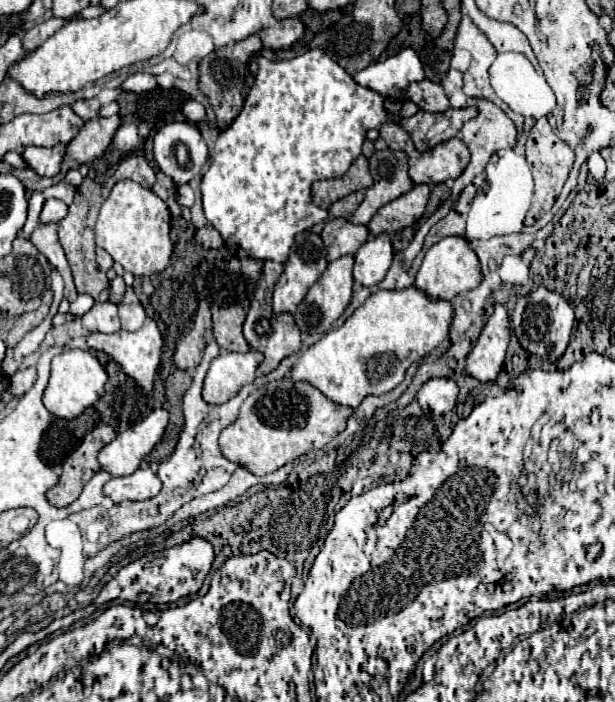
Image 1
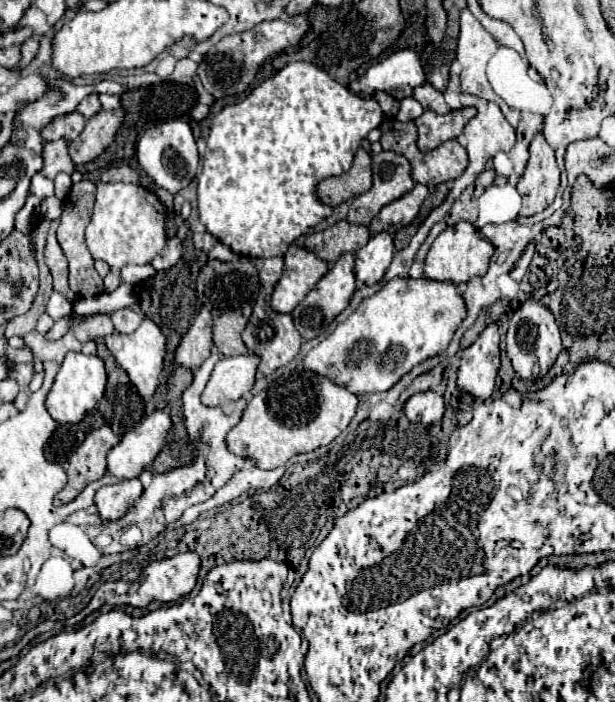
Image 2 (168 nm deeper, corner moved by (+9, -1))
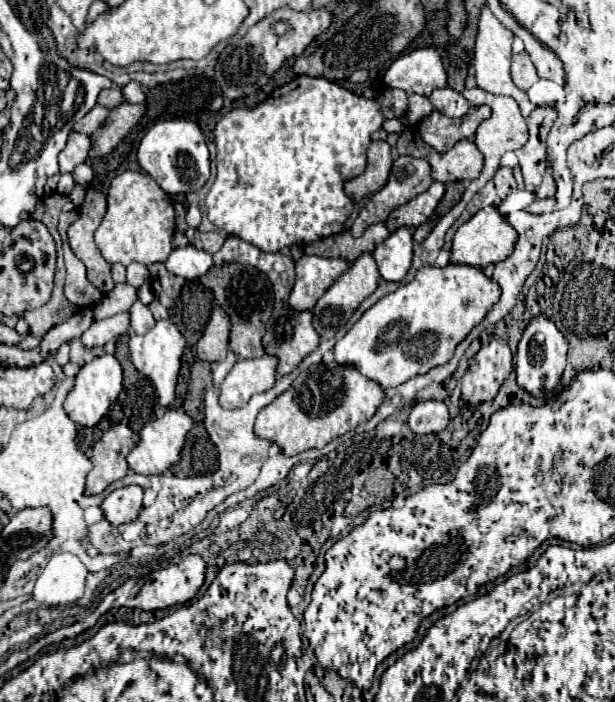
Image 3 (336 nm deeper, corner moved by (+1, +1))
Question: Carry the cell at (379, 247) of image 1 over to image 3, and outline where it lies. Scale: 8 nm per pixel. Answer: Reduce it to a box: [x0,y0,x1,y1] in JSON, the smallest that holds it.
[371,227,413,281]

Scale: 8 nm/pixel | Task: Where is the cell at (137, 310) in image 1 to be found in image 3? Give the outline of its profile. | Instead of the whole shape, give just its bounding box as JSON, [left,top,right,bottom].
[129,301,155,335]

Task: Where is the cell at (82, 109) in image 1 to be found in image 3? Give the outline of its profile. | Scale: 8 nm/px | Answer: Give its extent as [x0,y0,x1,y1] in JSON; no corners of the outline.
[97,89,123,109]

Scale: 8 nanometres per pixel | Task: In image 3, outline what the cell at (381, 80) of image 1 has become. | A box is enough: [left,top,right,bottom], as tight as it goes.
[383,49,447,95]

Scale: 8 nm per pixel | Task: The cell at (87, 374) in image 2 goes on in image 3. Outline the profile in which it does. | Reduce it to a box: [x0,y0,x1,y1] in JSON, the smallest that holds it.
[63,353,123,427]

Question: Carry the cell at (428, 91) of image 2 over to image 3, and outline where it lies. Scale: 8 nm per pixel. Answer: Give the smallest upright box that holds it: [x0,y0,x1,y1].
[429,87,471,117]

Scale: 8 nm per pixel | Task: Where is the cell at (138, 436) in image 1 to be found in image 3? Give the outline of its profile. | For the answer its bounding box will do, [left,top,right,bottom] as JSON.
[127,409,193,475]

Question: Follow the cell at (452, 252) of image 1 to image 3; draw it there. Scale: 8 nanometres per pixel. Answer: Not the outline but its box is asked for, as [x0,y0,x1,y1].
[451,209,517,267]

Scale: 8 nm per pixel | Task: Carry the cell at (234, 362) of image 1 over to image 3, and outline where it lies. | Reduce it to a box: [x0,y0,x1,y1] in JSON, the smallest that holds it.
[219,355,277,409]

